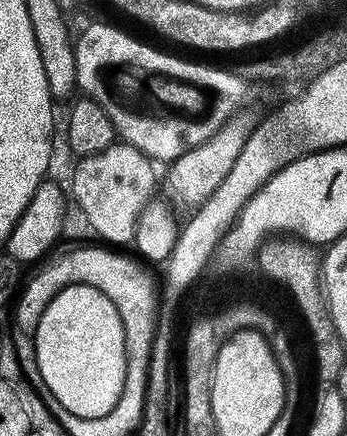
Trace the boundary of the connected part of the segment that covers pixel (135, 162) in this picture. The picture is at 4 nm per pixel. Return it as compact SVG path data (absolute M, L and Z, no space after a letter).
M123 142L109 144L102 152L81 157L74 172L74 196L99 241L110 246L126 246L133 241L138 219L154 192L154 168L151 158Z

